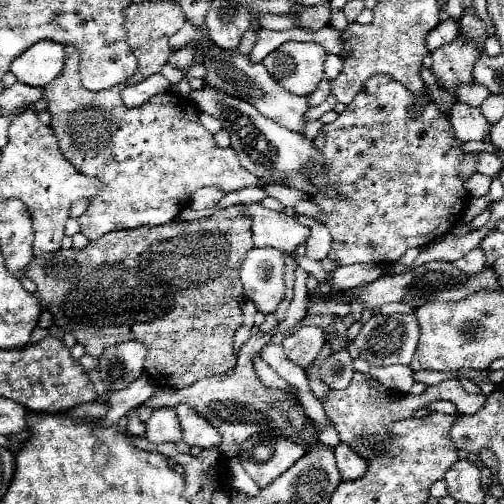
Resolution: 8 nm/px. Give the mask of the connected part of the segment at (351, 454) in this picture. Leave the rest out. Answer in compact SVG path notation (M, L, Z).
M339 443L335 447L335 459L343 481L361 479L361 475L365 475L367 471L367 461L357 451L353 451L347 443Z

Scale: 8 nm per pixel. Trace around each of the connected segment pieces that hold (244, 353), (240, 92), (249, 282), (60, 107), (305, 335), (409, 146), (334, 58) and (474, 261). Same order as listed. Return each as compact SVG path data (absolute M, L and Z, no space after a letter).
M259 331L259 333L251 335L239 349L237 367L233 371L229 371L229 375L207 377L185 389L171 389L171 387L161 389L159 387L143 405L153 411L159 407L177 407L181 403L189 405L193 411L197 411L203 419L207 419L221 433L223 441L219 445L219 451L225 459L231 459L239 451L239 445L255 433L261 433L265 429L283 429L289 433L289 423L285 423L285 415L277 415L277 411L273 411L273 401L295 399L295 397L281 393L277 389L263 387L253 369L253 357L257 355L259 345L267 345L271 341L271 337L273 337L273 331L269 331L269 333Z
M183 25L181 31L177 31L171 39L169 39L169 45L173 49L177 47L183 47L185 43L197 43L197 53L213 53L213 59L205 61L203 65L209 69L207 77L205 77L205 83L211 85L211 87L217 87L219 91L225 91L233 97L239 97L239 99L245 99L247 103L253 103L253 107L257 107L261 111L261 115L273 119L275 123L291 129L291 131L297 131L297 133L303 133L305 131L305 113L309 109L309 101L307 97L295 97L291 93L287 93L269 73L267 69L263 67L263 63L251 63L247 59L247 55L235 55L235 53L227 53L215 45L211 45L209 49L201 49L201 39L203 37L209 37L205 31L197 31L197 27L189 27Z
M253 247L247 255L245 255L245 261L241 265L241 283L243 283L243 291L245 291L245 297L251 299L257 309L261 313L273 313L279 303L283 301L285 297L285 281L283 281L283 275L285 275L285 253L279 251L279 249L273 249L273 247Z
M65 47L65 67L61 75L43 89L43 99L47 101L47 111L51 115L51 129L57 137L61 153L77 171L87 177L97 177L103 183L103 189L89 199L87 211L77 219L81 233L87 239L99 239L101 235L119 229L169 223L177 217L185 203L189 203L189 195L199 187L217 187L223 193L239 191L243 187L257 187L259 179L241 167L237 153L231 147L221 149L215 145L213 135L199 123L193 103L166 92L155 95L141 107L125 107L121 101L121 91L125 85L129 83L103 91L85 89L79 79L77 51L73 51L73 47Z
M305 325L297 333L287 335L283 339L283 349L285 349L285 355L289 361L293 361L295 365L305 369L317 359L323 343L325 343L323 329L313 327L313 325Z
M381 73L381 75L373 75L365 81L363 89L357 93L357 97L347 105L347 109L337 117L335 123L331 125L325 125L319 135L315 137L315 147L325 155L325 161L329 163L329 169L331 173L325 177L325 179L313 179L313 185L315 187L331 187L331 189L337 189L341 195L345 195L347 199L327 199L323 195L311 195L311 201L317 203L323 213L325 213L325 225L329 227L331 235L333 235L333 245L331 245L331 251L329 251L329 259L339 263L339 265L353 265L353 263L393 263L401 258L401 255L411 249L411 247L425 247L429 245L431 241L443 237L445 233L449 233L461 219L461 213L463 213L463 207L465 207L465 179L469 175L475 173L475 163L477 163L477 153L463 153L459 149L459 141L457 137L453 135L453 129L451 129L451 123L447 119L447 115L443 111L437 109L437 105L431 101L429 93L425 95L413 95L411 91L407 91L405 87L401 87L399 81L395 81L393 77Z
M327 55L327 61L325 61L325 77L329 81L333 81L341 73L341 67L343 67L343 59L339 55Z
M477 247L477 249L469 251L465 257L457 259L455 265L465 265L465 269L463 269L465 275L475 275L485 267L485 253Z

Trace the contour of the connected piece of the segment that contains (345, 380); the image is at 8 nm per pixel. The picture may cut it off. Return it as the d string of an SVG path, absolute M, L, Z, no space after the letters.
M345 349L329 355L317 373L317 376L325 382L329 389L345 389L351 382L353 375L352 358L349 351L345 351Z

